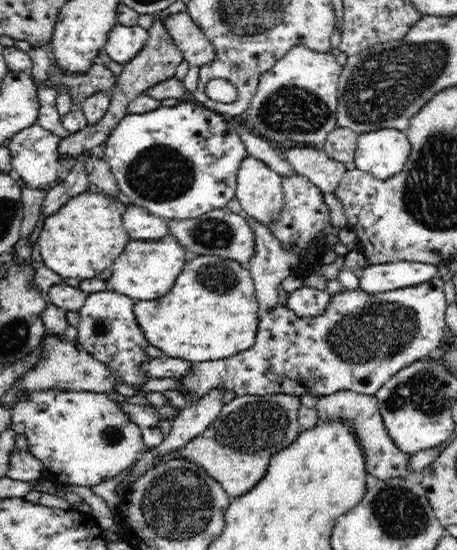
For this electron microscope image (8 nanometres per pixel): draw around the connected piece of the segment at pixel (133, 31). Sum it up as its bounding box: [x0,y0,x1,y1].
[103,24,148,65]

